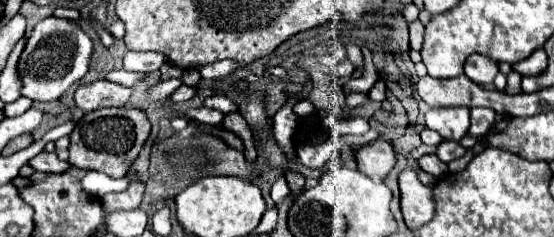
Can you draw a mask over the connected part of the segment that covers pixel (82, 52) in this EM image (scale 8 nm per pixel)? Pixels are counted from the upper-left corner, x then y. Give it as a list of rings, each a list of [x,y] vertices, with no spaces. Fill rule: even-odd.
[[[56,17],[42,19],[34,27],[18,59],[18,77],[22,81],[20,93],[32,101],[54,101],[62,97],[70,85],[74,85],[88,73],[92,49],[94,45],[90,37],[72,21]]]

